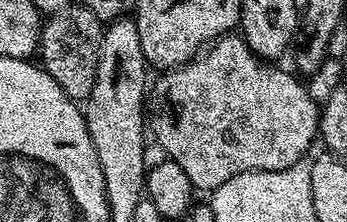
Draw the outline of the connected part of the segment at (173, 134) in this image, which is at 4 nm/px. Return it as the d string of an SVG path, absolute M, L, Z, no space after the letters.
M229 32L223 38L216 39L197 57L195 60L187 62L185 66L168 68L163 71L160 79L155 79L154 89L150 94L150 134L156 137L156 142L165 150L167 157L178 164L190 176L190 184L197 191L205 190L211 192L216 190L226 180L230 180L239 174L245 174L251 170L285 170L294 164L305 161L308 149L312 146L312 141L317 141L320 134L320 114L321 107L308 94L308 87L295 73L276 74L272 78L272 70L265 59L259 58L257 54L246 44L246 40L236 32Z

